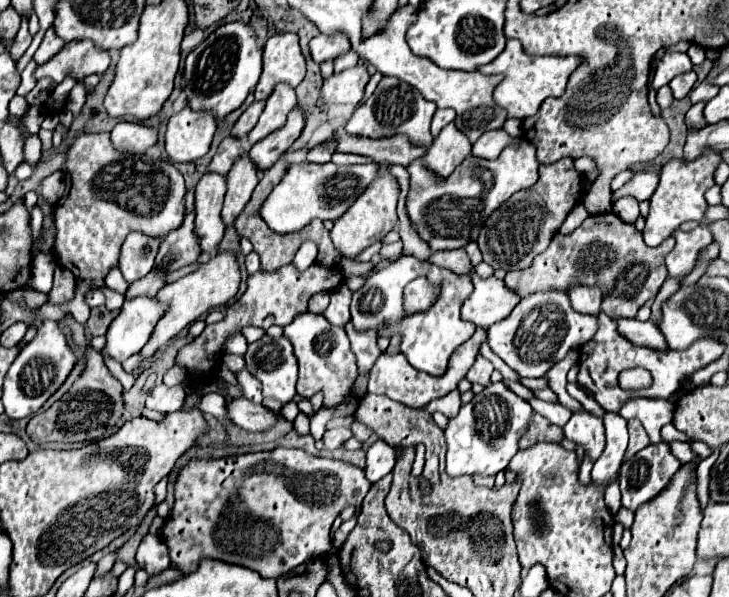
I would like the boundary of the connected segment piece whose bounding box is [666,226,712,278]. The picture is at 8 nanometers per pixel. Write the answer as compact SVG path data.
M698 226L692 232L676 230L674 238L676 248L666 256L666 268L670 278L680 278L692 272L698 252L712 242L712 234L706 226Z

